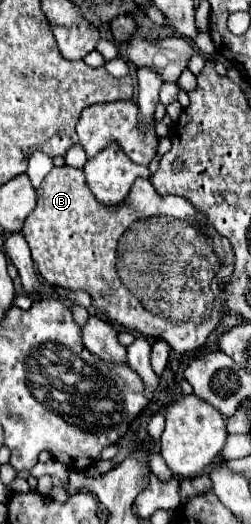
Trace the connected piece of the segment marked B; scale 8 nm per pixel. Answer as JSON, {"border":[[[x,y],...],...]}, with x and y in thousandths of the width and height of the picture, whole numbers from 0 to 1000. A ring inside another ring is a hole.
{"border":[[[275,315],[211,319],[211,326],[171,342],[163,357],[147,361],[147,395],[108,414],[92,429],[92,452],[116,464],[124,490],[147,506],[155,525],[227,544],[267,552],[331,552],[363,563],[371,586],[426,601],[442,613],[482,616],[514,628],[562,632],[578,643],[618,643],[665,651],[697,670],[737,674],[801,662],[833,635],[865,624],[880,609],[888,590],[888,567],[865,571],[865,578],[841,578],[825,586],[825,605],[809,605],[793,616],[737,613],[737,616],[689,616],[681,609],[657,609],[649,601],[625,601],[610,594],[586,594],[522,555],[490,544],[490,536],[466,525],[466,494],[458,494],[458,464],[474,452],[522,433],[522,426],[602,414],[602,410],[681,410],[689,418],[713,418],[713,399],[753,399],[753,426],[785,426],[777,399],[761,403],[761,387],[721,376],[641,376],[594,342],[546,342],[522,357],[506,380],[482,391],[426,395],[418,387],[394,387],[371,372],[371,365],[339,349],[331,323],[291,323]]]}

